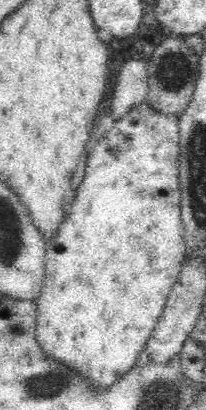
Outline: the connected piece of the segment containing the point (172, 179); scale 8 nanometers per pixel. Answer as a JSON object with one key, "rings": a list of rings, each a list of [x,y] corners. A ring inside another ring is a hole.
{"rings":[[[145,102],[137,109],[131,110],[119,123],[114,123],[110,131],[99,136],[97,143],[87,159],[85,175],[71,205],[67,207],[67,215],[61,223],[57,234],[51,241],[46,242],[44,263],[44,284],[41,293],[33,301],[36,303],[35,341],[44,357],[51,358],[53,363],[75,371],[80,381],[84,383],[87,394],[103,394],[114,386],[129,370],[135,367],[139,357],[143,354],[151,332],[155,329],[159,316],[163,313],[169,294],[177,283],[182,265],[186,260],[186,238],[183,219],[180,216],[179,178],[177,165],[179,158],[179,119],[168,118],[167,115],[156,114],[156,111]]]}

